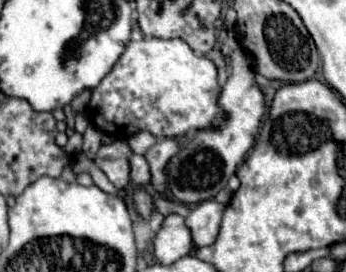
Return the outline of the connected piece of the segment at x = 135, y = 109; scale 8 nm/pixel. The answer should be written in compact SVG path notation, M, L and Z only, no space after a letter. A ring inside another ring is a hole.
M143 37L141 41L129 41L123 55L107 73L101 83L93 89L87 113L95 127L109 133L111 137L123 139L137 131L149 131L155 137L179 137L189 129L203 129L209 125L219 125L223 111L217 105L219 85L217 85L217 67L211 59L195 55L183 39L161 39L161 37Z

